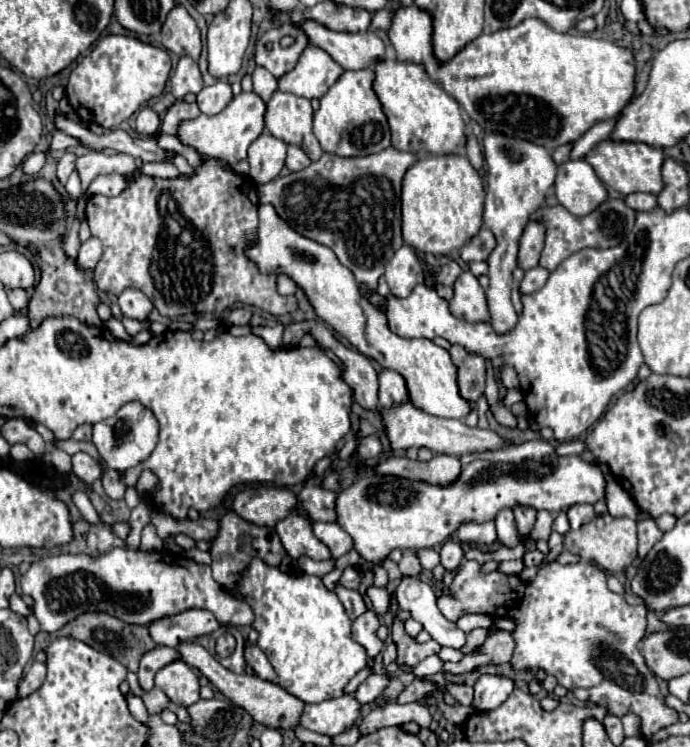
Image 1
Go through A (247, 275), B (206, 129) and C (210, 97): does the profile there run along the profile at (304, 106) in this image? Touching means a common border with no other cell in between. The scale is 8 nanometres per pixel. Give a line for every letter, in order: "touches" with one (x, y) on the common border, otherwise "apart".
A: apart
B: touches (264, 115)
C: apart

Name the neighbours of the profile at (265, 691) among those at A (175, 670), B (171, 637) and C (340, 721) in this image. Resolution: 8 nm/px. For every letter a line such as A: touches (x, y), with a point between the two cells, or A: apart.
A: touches (188, 664)
B: touches (187, 641)
C: touches (301, 714)

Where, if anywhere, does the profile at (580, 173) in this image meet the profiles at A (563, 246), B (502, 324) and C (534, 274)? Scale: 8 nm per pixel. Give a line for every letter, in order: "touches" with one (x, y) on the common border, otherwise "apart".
A: touches (585, 214)
B: touches (555, 178)
C: apart

